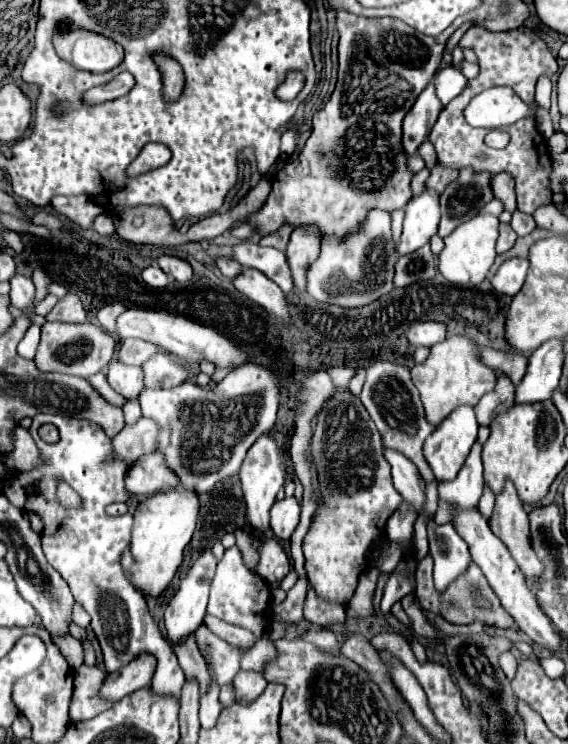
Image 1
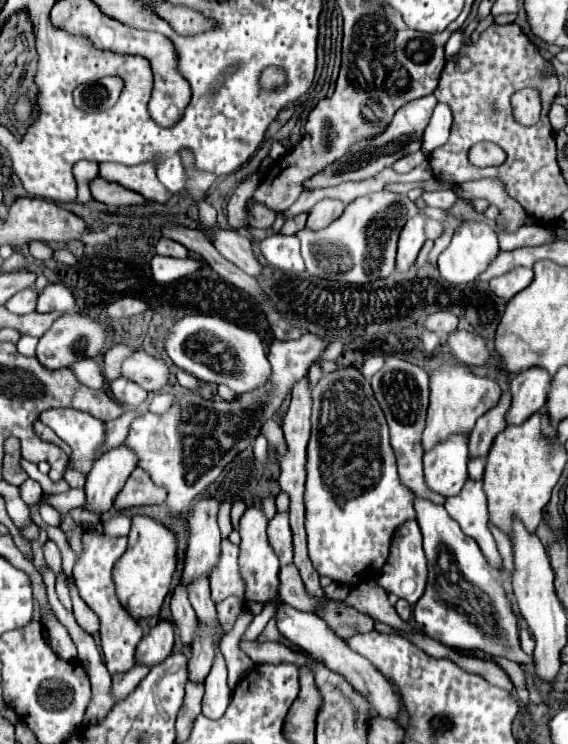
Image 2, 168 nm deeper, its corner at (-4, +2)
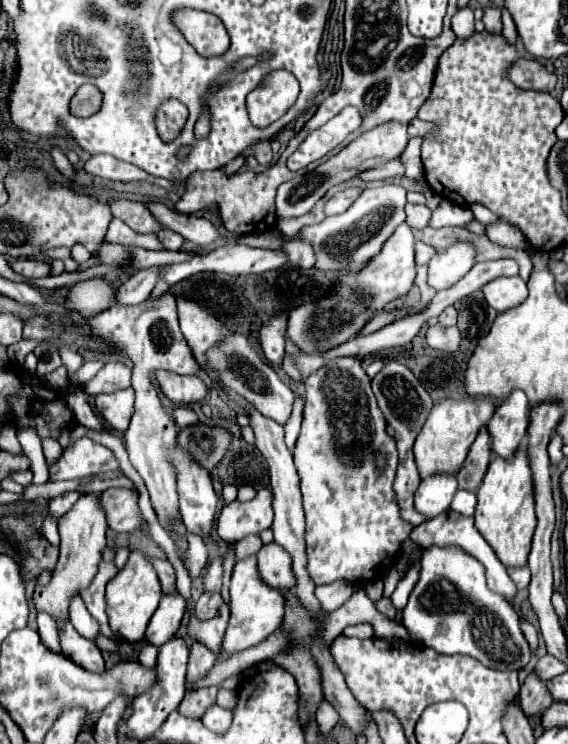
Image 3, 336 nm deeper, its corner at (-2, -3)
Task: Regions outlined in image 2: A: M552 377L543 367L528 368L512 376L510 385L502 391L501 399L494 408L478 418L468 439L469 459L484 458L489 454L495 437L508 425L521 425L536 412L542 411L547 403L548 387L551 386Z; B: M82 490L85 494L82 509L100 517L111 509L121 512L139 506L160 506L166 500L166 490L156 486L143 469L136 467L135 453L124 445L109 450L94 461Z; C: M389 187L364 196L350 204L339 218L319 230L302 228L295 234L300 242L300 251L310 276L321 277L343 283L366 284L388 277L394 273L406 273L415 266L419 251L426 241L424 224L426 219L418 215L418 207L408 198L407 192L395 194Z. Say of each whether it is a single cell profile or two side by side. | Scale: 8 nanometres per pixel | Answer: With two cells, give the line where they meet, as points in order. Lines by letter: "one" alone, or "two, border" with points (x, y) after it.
A: two, border (505, 389), (511, 397), (510, 405), (505, 413), (507, 425)
B: two, border (136, 467), (128, 475), (128, 478), (114, 497), (113, 509)
C: two, border (417, 215), (411, 217), (400, 230), (395, 249), (394, 270), (396, 272)

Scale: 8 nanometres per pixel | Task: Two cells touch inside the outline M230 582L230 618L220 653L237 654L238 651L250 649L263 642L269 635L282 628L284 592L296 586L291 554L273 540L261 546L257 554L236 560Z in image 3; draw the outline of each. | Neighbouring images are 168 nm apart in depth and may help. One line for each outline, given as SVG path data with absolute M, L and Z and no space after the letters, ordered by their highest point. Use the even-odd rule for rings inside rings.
M275 542L261 546L257 552L258 571L270 587L286 592L296 586L296 577L292 567L291 554Z
M256 554L236 560L230 582L230 618L220 653L237 654L238 651L250 649L263 642L269 635L282 628L285 596L282 590L270 587L263 581L258 571Z

